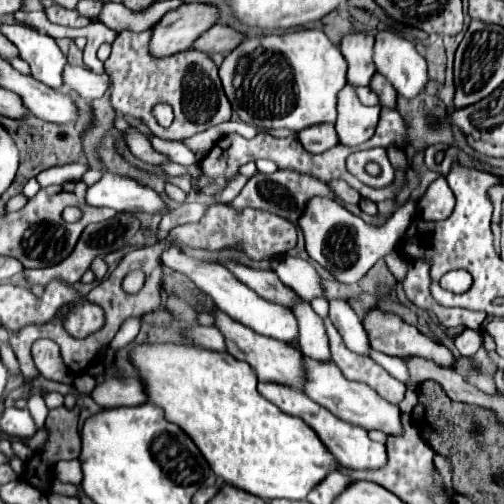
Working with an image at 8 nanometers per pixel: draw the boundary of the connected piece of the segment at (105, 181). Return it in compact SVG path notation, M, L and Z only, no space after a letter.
M104 173L98 183L86 189L86 203L132 213L160 213L164 201L148 187L114 173Z

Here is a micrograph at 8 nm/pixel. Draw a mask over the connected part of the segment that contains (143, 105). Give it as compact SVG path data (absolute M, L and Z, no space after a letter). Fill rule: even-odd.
M152 29L142 33L122 31L112 43L112 55L104 61L104 69L112 83L112 105L118 113L140 117L156 137L168 141L182 141L214 125L230 119L232 109L222 91L216 63L198 49L186 49L168 57L154 57L148 53L148 41ZM168 103L174 111L174 121L170 127L158 125L152 115L154 105Z

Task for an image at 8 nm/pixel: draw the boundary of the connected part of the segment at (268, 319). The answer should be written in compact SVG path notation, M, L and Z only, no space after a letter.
M176 245L172 247L166 247L162 251L162 263L182 275L186 275L200 291L204 291L206 295L212 297L212 301L216 303L216 307L220 311L224 311L226 315L230 315L232 319L248 325L250 329L262 333L262 335L268 335L268 337L274 337L274 339L280 339L284 343L288 341L294 341L298 337L298 325L296 325L296 317L294 313L288 309L288 307L282 307L282 305L276 305L272 301L266 301L262 299L260 295L256 295L252 289L248 289L244 283L240 283L228 269L224 269L222 265L218 263L206 263L202 259L196 259L196 257L188 257L184 251L180 251Z

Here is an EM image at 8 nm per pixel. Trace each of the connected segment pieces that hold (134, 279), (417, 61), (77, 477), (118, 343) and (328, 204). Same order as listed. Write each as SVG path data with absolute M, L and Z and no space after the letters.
M130 271L124 277L124 291L126 293L136 293L142 289L142 285L144 285L144 273L142 271Z
M392 31L376 33L374 65L406 99L416 97L428 83L424 57L416 51L412 41Z
M60 461L56 465L56 479L62 483L72 483L72 485L80 485L82 481L82 467L80 461Z
M130 317L130 319L126 319L124 325L118 329L116 337L110 341L110 347L112 347L114 351L118 351L120 347L132 343L134 337L138 335L138 331L140 331L140 317Z
M312 197L306 203L298 225L304 233L308 255L318 261L326 271L330 271L340 283L356 283L360 281L360 275L366 275L366 271L378 259L398 249L398 243L402 241L402 235L410 225L412 215L416 215L416 201L406 201L400 209L396 209L396 213L384 227L374 227L352 215L346 207L336 203L336 199Z

